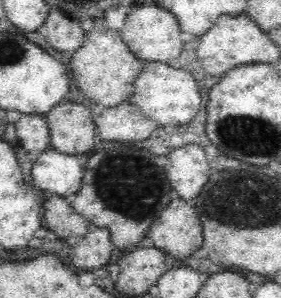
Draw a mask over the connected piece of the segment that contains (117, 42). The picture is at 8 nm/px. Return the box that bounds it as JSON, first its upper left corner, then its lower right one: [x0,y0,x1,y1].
[69,20,143,107]

